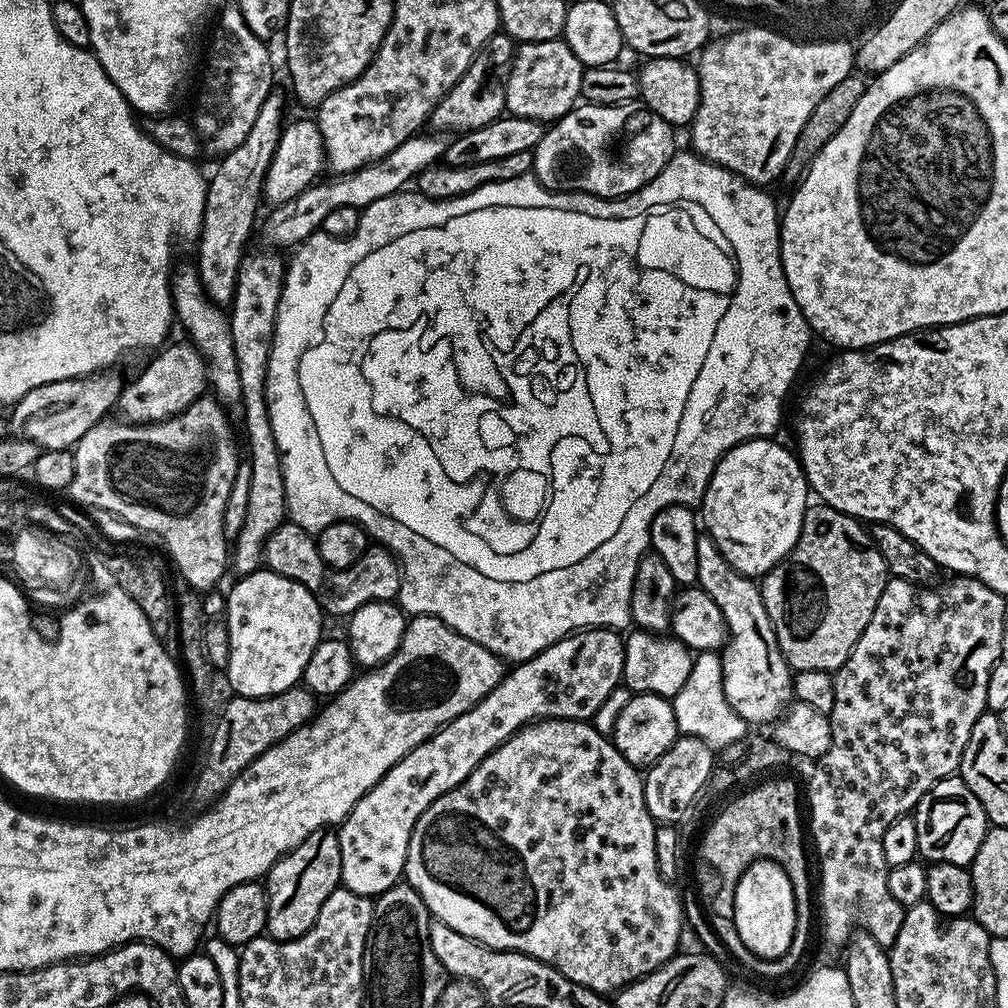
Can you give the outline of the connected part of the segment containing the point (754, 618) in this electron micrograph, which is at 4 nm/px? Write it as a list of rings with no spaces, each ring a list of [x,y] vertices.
[[[707,534],[697,535],[696,561],[698,562],[698,578],[696,584],[710,598],[714,598],[714,606],[722,610],[726,643],[722,649],[722,686],[726,690],[726,698],[730,706],[749,725],[771,725],[783,713],[786,705],[793,699],[793,669],[788,667],[786,658],[778,646],[778,638],[774,634],[774,626],[770,622],[770,614],[766,614],[766,606],[762,602],[760,585],[753,577],[744,576],[730,562],[726,562],[718,546]]]

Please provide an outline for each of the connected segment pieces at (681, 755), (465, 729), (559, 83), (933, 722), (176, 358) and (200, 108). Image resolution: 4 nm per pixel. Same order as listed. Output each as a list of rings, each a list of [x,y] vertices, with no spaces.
[[[677,735],[675,742],[647,769],[644,776],[646,810],[660,826],[676,826],[692,808],[703,788],[709,787],[714,771],[714,749],[693,736]]]
[[[593,626],[587,630],[577,630],[564,637],[563,640],[554,642],[546,650],[536,653],[536,655],[517,663],[516,668],[507,673],[504,679],[500,681],[498,686],[494,686],[494,690],[490,690],[490,694],[486,694],[478,703],[470,710],[466,710],[458,718],[454,718],[449,724],[439,728],[426,742],[422,742],[418,746],[414,746],[410,750],[410,754],[406,754],[396,765],[377,782],[371,790],[362,797],[359,802],[350,810],[350,814],[338,828],[340,837],[340,853],[342,854],[342,866],[340,867],[340,884],[343,887],[354,890],[354,894],[362,894],[369,898],[381,896],[386,890],[390,890],[396,884],[401,883],[404,876],[404,863],[408,857],[408,847],[410,846],[410,834],[414,830],[414,826],[418,822],[418,818],[422,818],[422,814],[428,807],[434,803],[442,794],[446,794],[451,788],[456,788],[474,769],[476,769],[489,754],[495,750],[499,744],[506,742],[524,725],[533,723],[537,720],[582,720],[585,722],[591,721],[595,717],[596,712],[602,706],[602,702],[606,702],[606,698],[610,698],[610,694],[617,691],[621,687],[624,679],[624,642],[625,637],[619,631],[603,626]]]
[[[562,38],[533,44],[521,43],[515,49],[512,66],[508,69],[508,80],[504,83],[505,109],[513,116],[555,122],[577,107],[581,99],[584,70],[585,65],[580,63],[574,50],[570,50]]]
[[[953,575],[948,578],[945,584],[937,583],[935,586],[925,586],[923,584],[912,583],[903,580],[898,576],[892,576],[882,590],[882,594],[878,598],[878,606],[874,606],[874,614],[870,614],[870,622],[862,630],[862,634],[858,638],[856,645],[850,650],[850,654],[846,658],[846,662],[834,673],[834,706],[831,712],[828,713],[828,721],[830,722],[830,750],[826,750],[826,754],[822,754],[819,760],[815,761],[812,772],[812,777],[808,780],[808,800],[806,796],[806,812],[812,815],[812,840],[816,843],[816,856],[820,859],[820,884],[818,880],[818,920],[824,923],[824,940],[828,944],[840,944],[840,946],[847,945],[848,941],[852,938],[852,933],[857,931],[858,926],[865,932],[869,932],[874,938],[874,942],[878,942],[884,949],[891,949],[893,942],[898,938],[898,930],[902,930],[902,922],[904,921],[905,907],[898,902],[898,898],[890,898],[890,886],[888,885],[888,870],[889,866],[886,862],[886,854],[882,854],[882,838],[886,834],[886,830],[898,818],[909,815],[915,809],[916,803],[920,801],[927,792],[938,783],[939,780],[944,780],[947,776],[953,775],[960,767],[960,759],[966,750],[966,742],[970,742],[970,730],[974,730],[974,722],[978,722],[978,718],[988,708],[986,702],[986,686],[990,682],[990,674],[992,668],[995,666],[996,661],[1000,658],[1000,651],[1002,650],[1002,638],[1006,635],[1006,628],[1004,628],[1004,604],[1006,604],[1005,597],[999,596],[994,590],[990,590],[990,586],[986,586],[982,582],[978,582],[978,578],[973,576],[958,576]]]
[[[191,343],[172,344],[161,347],[155,353],[156,356],[132,381],[125,383],[120,390],[118,401],[118,412],[121,412],[123,419],[130,424],[157,424],[163,420],[169,420],[180,412],[186,411],[194,401],[201,399],[208,388],[208,371],[204,369],[204,359],[200,352]]]
[[[234,2],[225,3],[206,48],[208,73],[204,76],[204,89],[200,92],[194,119],[195,130],[207,151],[209,148],[215,154],[233,152],[246,134],[250,134],[258,118],[258,110],[262,110],[262,102],[266,102],[274,90],[272,56],[268,53],[268,47],[265,41],[256,37],[254,30],[250,30],[250,26],[246,26],[242,10],[238,10]]]

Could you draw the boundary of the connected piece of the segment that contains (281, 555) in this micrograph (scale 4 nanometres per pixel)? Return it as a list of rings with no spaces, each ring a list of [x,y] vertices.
[[[291,522],[280,524],[274,534],[268,536],[264,544],[264,564],[267,571],[277,572],[280,576],[290,578],[306,590],[316,595],[321,609],[332,616],[347,618],[362,606],[375,600],[395,601],[402,587],[402,569],[400,561],[383,546],[369,546],[348,568],[332,568],[322,558],[316,549],[313,533],[302,530],[302,526]]]

